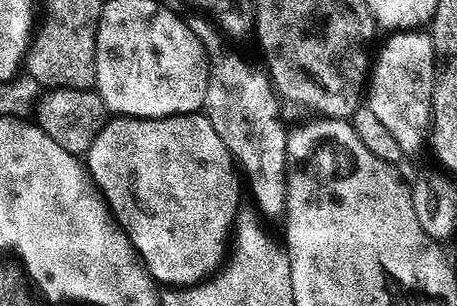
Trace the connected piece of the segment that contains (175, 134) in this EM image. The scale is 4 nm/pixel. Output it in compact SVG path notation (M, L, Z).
M201 112L185 113L175 117L157 117L156 119L111 116L107 120L106 126L100 131L100 135L96 135L96 139L92 139L92 147L84 154L84 164L91 181L102 194L102 199L105 201L111 217L118 222L119 229L125 233L126 238L132 243L132 247L138 252L142 265L150 272L151 277L159 286L194 287L209 278L227 260L228 246L232 241L232 230L235 228L235 221L240 210L238 200L241 199L242 193L244 197L244 189L240 184L240 173L236 168L234 156L230 154L228 147L224 147L224 139L220 139L220 135L216 135L216 127L212 127L210 120Z

